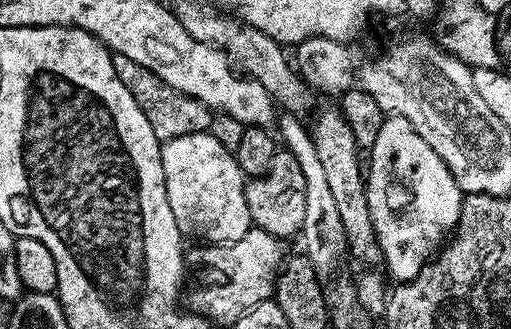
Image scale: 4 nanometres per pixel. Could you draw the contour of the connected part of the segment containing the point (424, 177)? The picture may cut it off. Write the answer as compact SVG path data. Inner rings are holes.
M402 116L386 118L379 130L379 138L375 138L375 146L368 156L365 197L371 222L375 226L377 245L381 248L380 259L385 260L385 268L394 276L394 281L408 282L424 270L425 265L442 247L446 237L456 229L463 193L451 170L447 170L443 158L439 158L439 154L435 154L435 150L431 150L431 146L423 142L423 138L419 138L411 122L407 122L407 118Z

